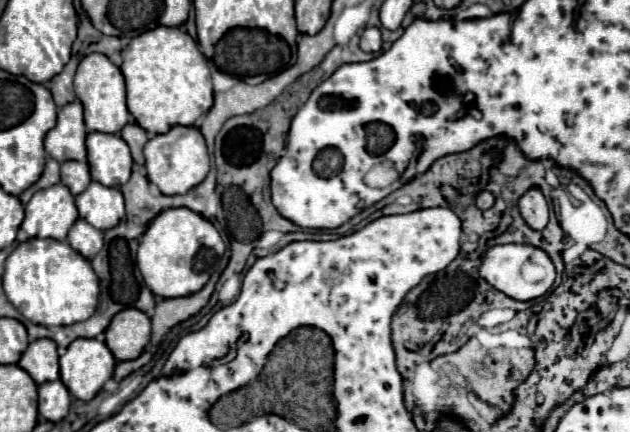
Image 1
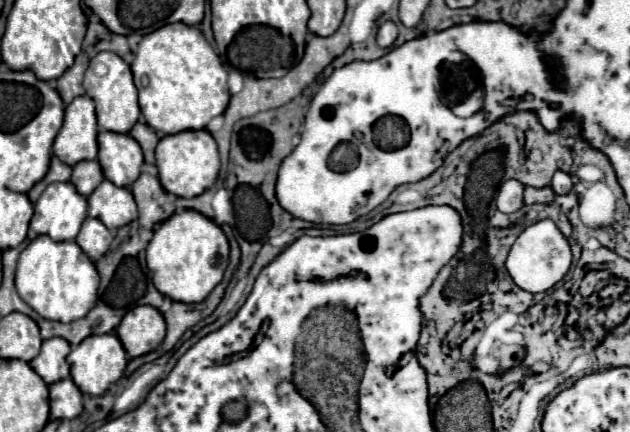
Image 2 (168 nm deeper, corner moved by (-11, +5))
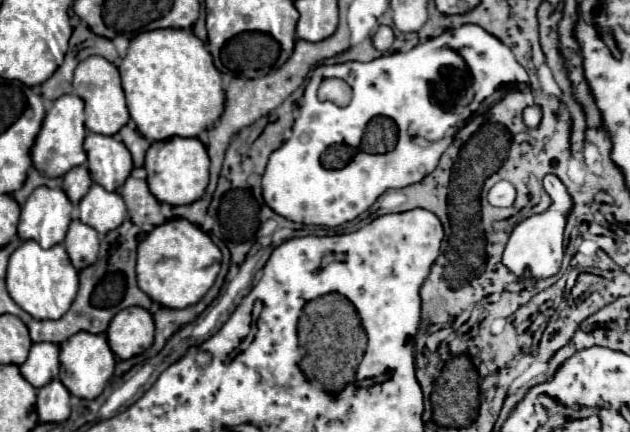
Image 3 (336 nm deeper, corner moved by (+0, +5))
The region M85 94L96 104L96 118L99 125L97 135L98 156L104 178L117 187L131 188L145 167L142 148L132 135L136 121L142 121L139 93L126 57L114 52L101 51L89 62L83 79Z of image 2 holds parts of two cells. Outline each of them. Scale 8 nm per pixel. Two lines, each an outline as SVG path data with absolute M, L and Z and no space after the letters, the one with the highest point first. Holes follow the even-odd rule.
M101 51L89 62L83 79L85 94L96 104L96 118L99 130L114 133L132 133L136 121L142 121L139 93L134 84L134 76L126 57L114 52Z
M99 130L98 156L104 178L117 187L131 188L145 167L142 148L132 133Z

